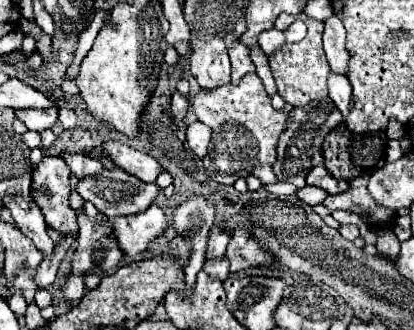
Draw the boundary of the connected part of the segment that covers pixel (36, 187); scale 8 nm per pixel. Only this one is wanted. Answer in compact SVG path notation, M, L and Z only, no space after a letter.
M43 157L33 171L31 197L39 205L45 223L61 237L77 237L77 213L69 205L71 169L61 157Z

